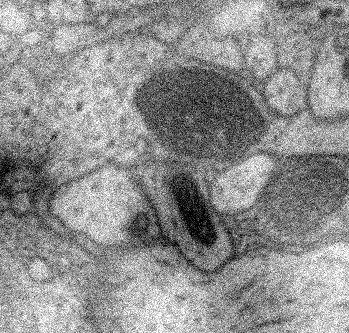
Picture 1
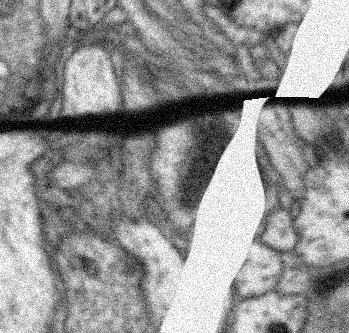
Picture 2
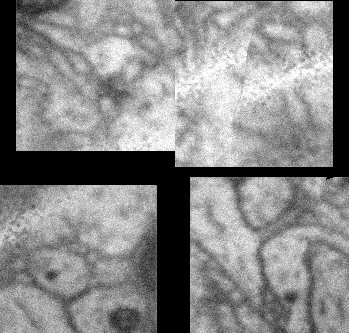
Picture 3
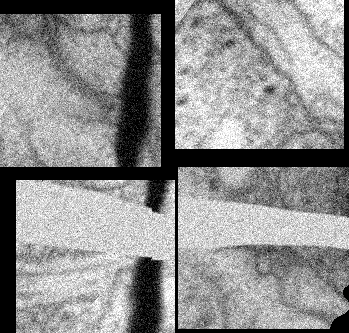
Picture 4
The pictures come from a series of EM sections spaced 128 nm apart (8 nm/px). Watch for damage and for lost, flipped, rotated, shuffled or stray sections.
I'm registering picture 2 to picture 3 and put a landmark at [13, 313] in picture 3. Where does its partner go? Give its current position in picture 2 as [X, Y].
[144, 268]

